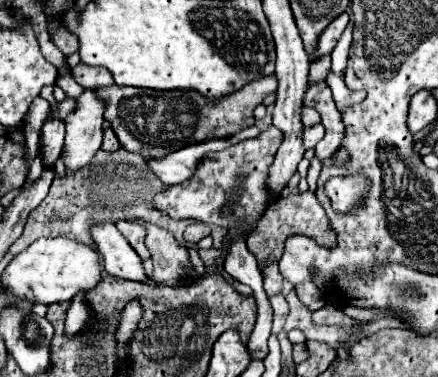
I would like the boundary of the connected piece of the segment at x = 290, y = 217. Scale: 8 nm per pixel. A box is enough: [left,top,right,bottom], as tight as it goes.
[246,191,336,271]

